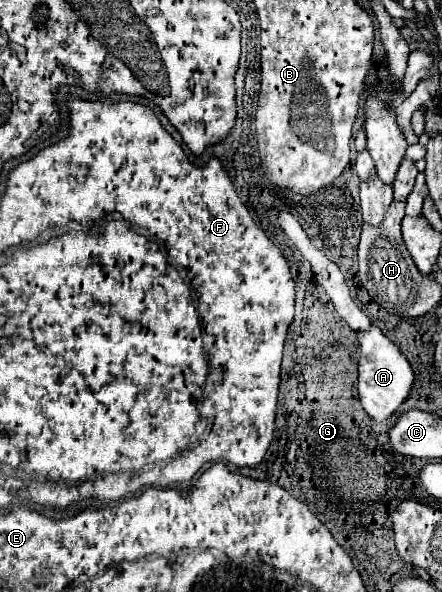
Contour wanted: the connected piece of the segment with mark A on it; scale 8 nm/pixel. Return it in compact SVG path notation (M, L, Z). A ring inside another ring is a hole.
M372 324L370 330L356 332L360 342L360 358L358 358L358 396L368 412L368 416L376 422L384 422L390 414L400 412L400 404L410 396L410 388L414 382L414 372L406 360L406 356L398 350L398 346L382 334L382 330Z

